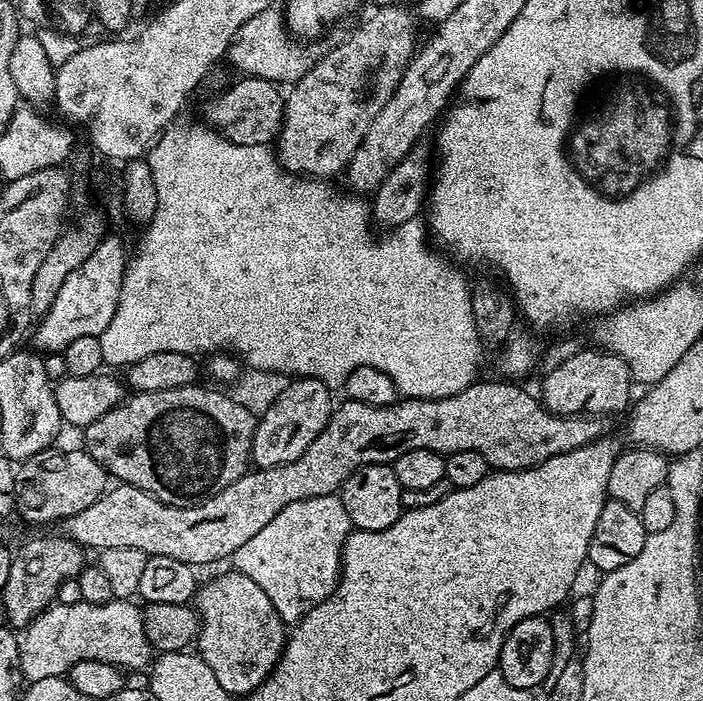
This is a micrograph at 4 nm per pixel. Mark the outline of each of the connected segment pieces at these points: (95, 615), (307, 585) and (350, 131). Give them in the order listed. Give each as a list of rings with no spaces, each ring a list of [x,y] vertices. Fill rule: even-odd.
[[[113,598],[105,604],[62,605],[53,603],[44,609],[39,616],[32,619],[31,624],[23,629],[19,637],[20,657],[18,659],[18,672],[25,681],[41,680],[51,676],[64,676],[74,662],[83,660],[97,660],[98,662],[110,662],[121,670],[128,668],[149,667],[154,656],[152,643],[146,638],[146,630],[142,626],[143,611],[132,605],[133,601],[128,598]]]
[[[339,495],[302,498],[278,510],[278,514],[274,514],[274,518],[270,518],[270,522],[266,522],[266,526],[258,530],[258,534],[238,546],[238,550],[230,558],[230,564],[235,571],[246,574],[246,578],[251,578],[266,593],[266,598],[274,602],[274,610],[278,610],[281,620],[295,622],[301,620],[314,604],[326,599],[336,589],[336,582],[340,579],[340,552],[351,531],[353,526]]]
[[[386,5],[384,7],[377,7],[375,11],[376,13],[374,13],[365,24],[358,25],[337,48],[330,49],[324,57],[321,55],[319,59],[317,59],[315,66],[313,66],[301,80],[297,80],[291,85],[290,91],[292,91],[292,93],[289,94],[288,101],[283,101],[282,104],[284,109],[284,125],[280,127],[279,137],[274,144],[274,151],[280,163],[283,164],[289,172],[307,174],[312,178],[330,178],[334,172],[343,173],[345,169],[347,169],[348,163],[352,161],[354,150],[358,150],[362,138],[366,138],[366,130],[370,130],[370,122],[374,122],[374,118],[378,118],[378,110],[382,110],[382,106],[386,106],[386,102],[390,102],[390,98],[396,92],[398,82],[402,78],[406,66],[410,63],[418,48],[418,40],[416,44],[417,17],[414,15],[414,12],[414,17],[412,17],[411,10],[404,8],[404,6]]]

